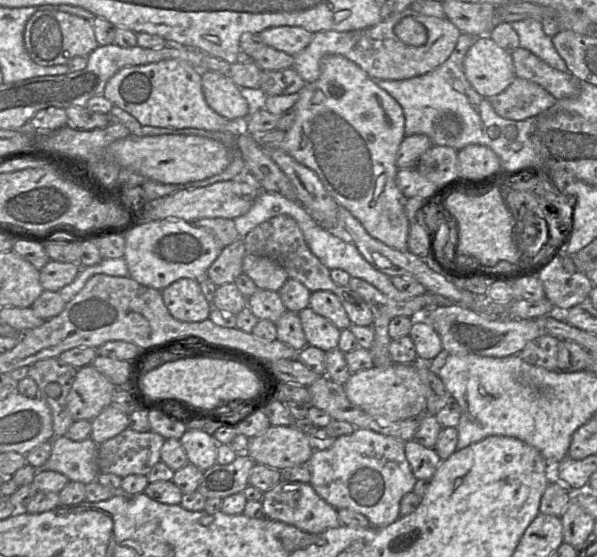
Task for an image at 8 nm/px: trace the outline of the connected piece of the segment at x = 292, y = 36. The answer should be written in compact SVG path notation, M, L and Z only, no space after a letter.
M279 26L267 28L258 35L266 46L294 57L309 45L314 34L302 27Z

